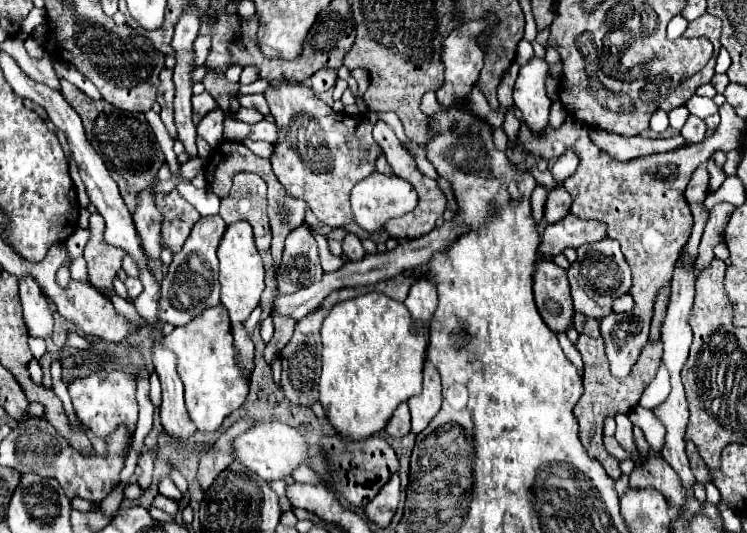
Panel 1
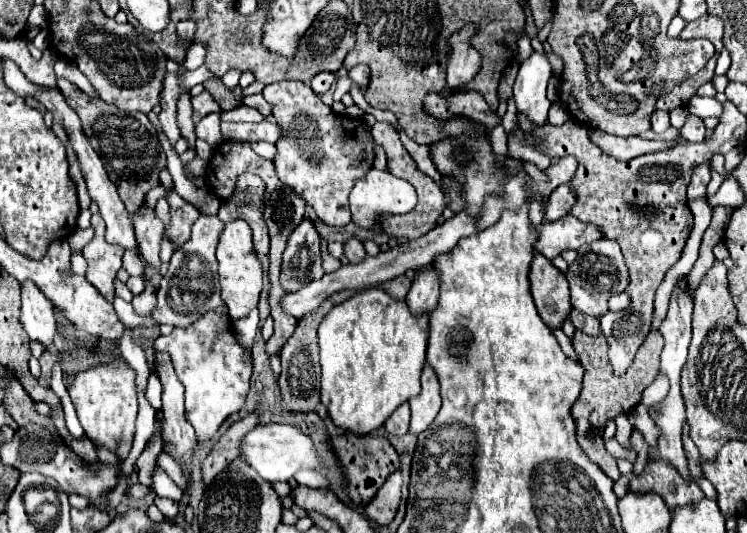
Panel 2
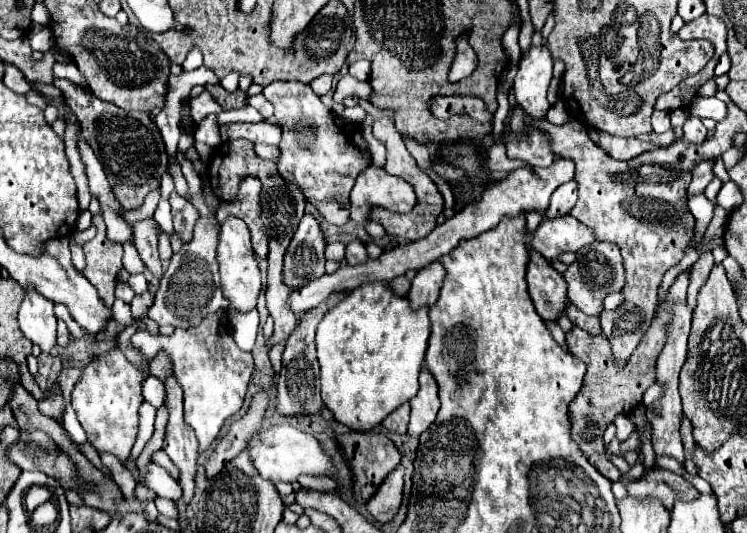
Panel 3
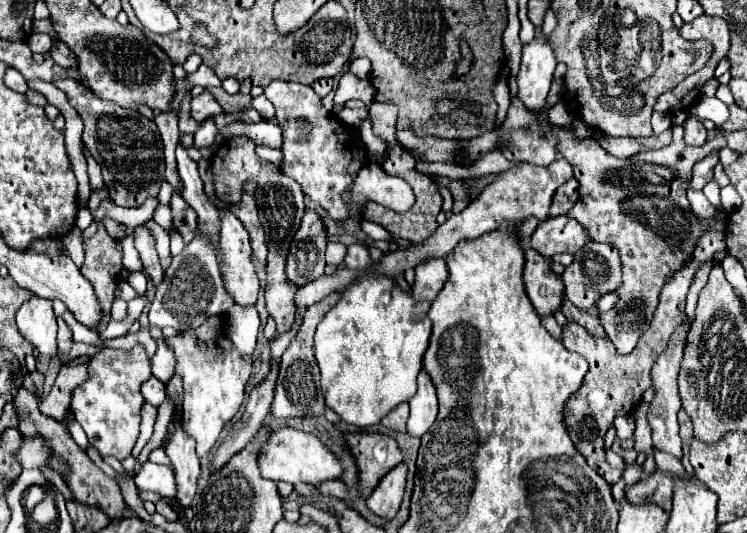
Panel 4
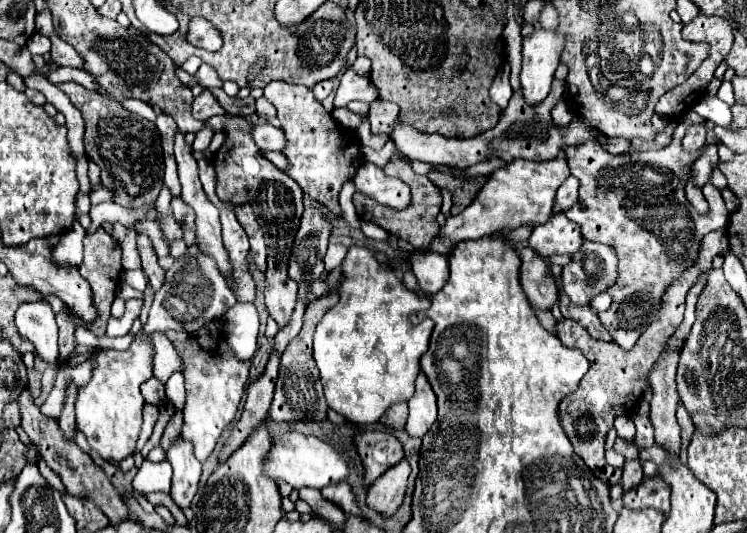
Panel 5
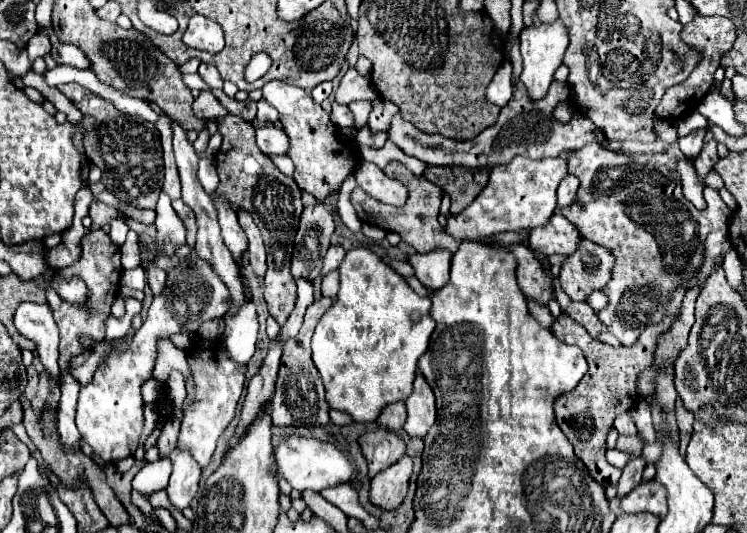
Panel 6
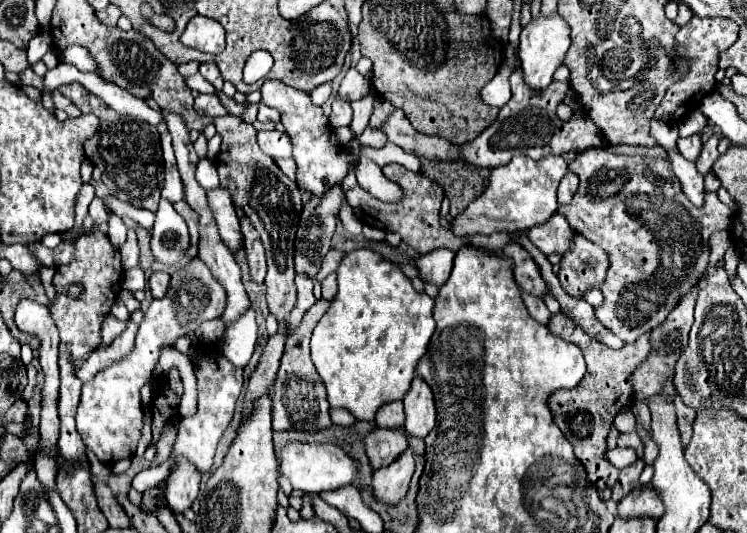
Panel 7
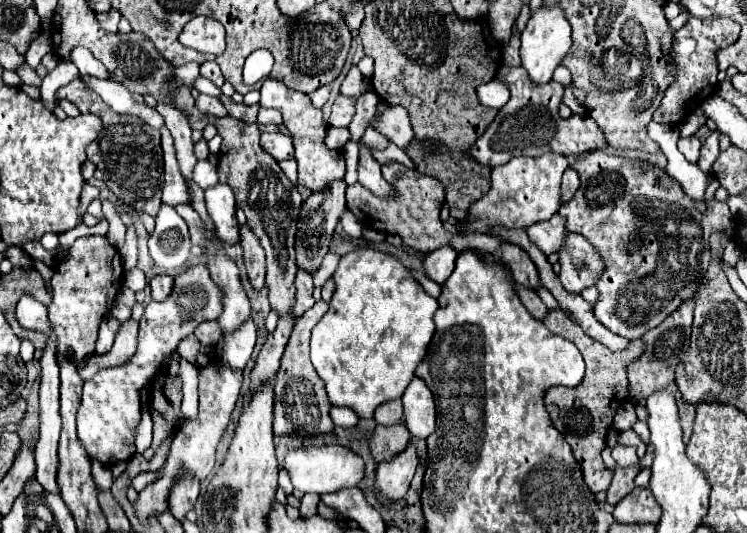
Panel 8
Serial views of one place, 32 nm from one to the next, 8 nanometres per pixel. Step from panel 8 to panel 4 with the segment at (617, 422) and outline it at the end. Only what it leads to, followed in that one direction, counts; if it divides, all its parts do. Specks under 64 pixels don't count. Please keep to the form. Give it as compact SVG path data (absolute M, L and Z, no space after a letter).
M616 416L616 418L614 418L614 426L616 426L616 430L618 430L618 438L626 440L628 436L632 436L634 420L628 418L628 416Z

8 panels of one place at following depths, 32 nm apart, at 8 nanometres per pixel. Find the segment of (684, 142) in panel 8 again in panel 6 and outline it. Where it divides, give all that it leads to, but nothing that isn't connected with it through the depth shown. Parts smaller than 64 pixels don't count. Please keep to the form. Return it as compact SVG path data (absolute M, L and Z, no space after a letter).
M700 128L700 130L694 130L694 132L690 132L688 136L680 138L680 150L682 150L686 156L696 158L698 152L702 150L704 134L706 134L706 128Z

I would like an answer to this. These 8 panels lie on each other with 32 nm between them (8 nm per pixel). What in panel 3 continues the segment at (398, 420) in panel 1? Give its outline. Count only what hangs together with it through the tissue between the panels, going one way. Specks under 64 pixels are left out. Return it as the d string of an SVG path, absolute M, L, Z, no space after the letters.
M402 404L402 406L398 406L398 408L382 422L382 426L384 426L386 430L390 430L390 432L406 434L408 418L410 418L410 406L408 406L408 404Z

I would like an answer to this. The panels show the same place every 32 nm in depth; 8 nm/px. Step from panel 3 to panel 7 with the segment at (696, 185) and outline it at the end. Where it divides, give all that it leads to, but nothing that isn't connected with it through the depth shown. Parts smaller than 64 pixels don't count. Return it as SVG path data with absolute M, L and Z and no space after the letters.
M712 136L712 138L702 146L702 152L700 152L698 160L696 160L696 168L700 170L700 174L706 174L706 172L712 170L712 164L714 164L716 158L718 158L716 146L718 146L718 138L716 138L716 136Z

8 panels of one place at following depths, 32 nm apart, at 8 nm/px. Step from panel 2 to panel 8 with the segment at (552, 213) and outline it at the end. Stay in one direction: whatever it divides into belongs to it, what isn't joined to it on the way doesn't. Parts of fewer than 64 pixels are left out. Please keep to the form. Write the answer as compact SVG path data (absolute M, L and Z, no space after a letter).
M568 168L566 172L564 172L564 176L562 176L562 188L560 188L560 202L570 202L572 200L572 196L576 194L576 190L578 190L578 176L576 176L576 172L572 170L572 168Z

